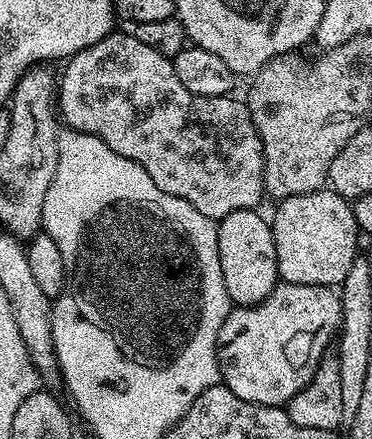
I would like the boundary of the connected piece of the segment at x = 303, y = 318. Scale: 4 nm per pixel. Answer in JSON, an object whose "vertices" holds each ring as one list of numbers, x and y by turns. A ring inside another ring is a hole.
{"vertices":[[279,281,274,291,262,302,257,302,254,306,238,306,231,309,230,315,224,320,224,324,218,333,218,373,221,385,227,386,240,400,248,400,252,404,264,404,265,406,285,407,287,402,292,400,302,388,304,388,316,372,320,360,331,349,336,335,342,325,342,300,337,289,329,286,313,286,312,284,292,284,291,282]]}

